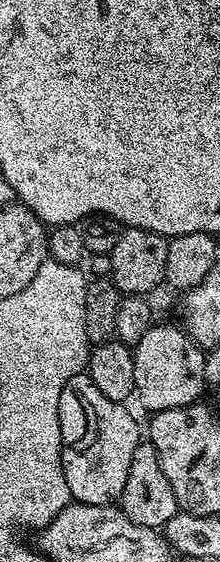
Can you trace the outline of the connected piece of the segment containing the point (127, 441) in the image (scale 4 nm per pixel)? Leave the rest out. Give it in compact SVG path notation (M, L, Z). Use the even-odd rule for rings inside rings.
M83 372L72 376L68 384L60 392L60 436L62 437L62 467L64 480L68 480L71 499L84 504L108 506L117 503L124 492L124 480L128 480L128 464L132 464L132 452L136 452L140 435L138 422L126 411L127 407L121 402L108 400L96 384L92 384L89 373Z

